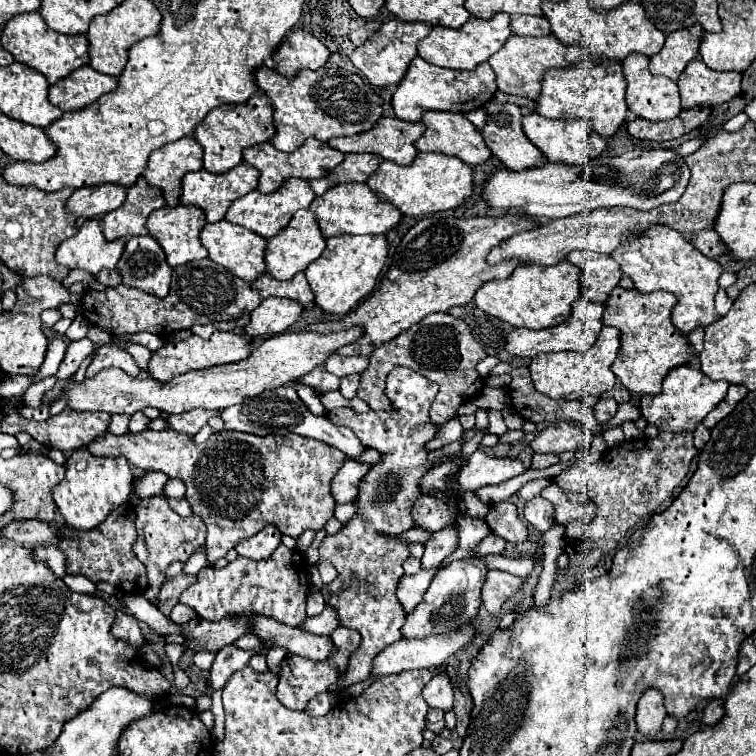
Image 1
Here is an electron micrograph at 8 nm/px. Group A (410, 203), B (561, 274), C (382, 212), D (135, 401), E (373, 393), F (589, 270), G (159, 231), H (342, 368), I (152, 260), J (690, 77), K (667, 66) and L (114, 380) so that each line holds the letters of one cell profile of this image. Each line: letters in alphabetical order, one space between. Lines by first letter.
A
B
C
D L
E
F
G
H
I
J
K

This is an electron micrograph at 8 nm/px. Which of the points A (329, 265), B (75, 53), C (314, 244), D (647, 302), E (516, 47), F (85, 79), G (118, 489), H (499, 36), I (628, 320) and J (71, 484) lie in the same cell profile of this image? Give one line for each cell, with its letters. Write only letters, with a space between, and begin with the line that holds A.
A
B
C
D I
E
F
G J
H

